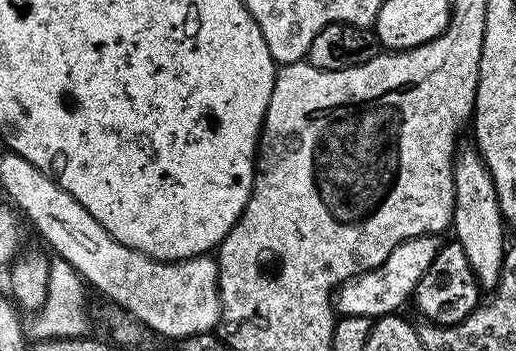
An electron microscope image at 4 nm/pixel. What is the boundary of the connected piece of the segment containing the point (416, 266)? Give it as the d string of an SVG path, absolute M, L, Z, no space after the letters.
M436 235L416 236L410 240L405 240L378 268L373 268L369 272L364 272L361 276L356 276L354 280L348 280L341 285L335 293L335 308L341 316L368 316L376 318L387 316L398 311L401 303L408 301L412 297L413 291L417 288L419 278L427 274L427 266L435 262L435 254L441 249L442 241Z

